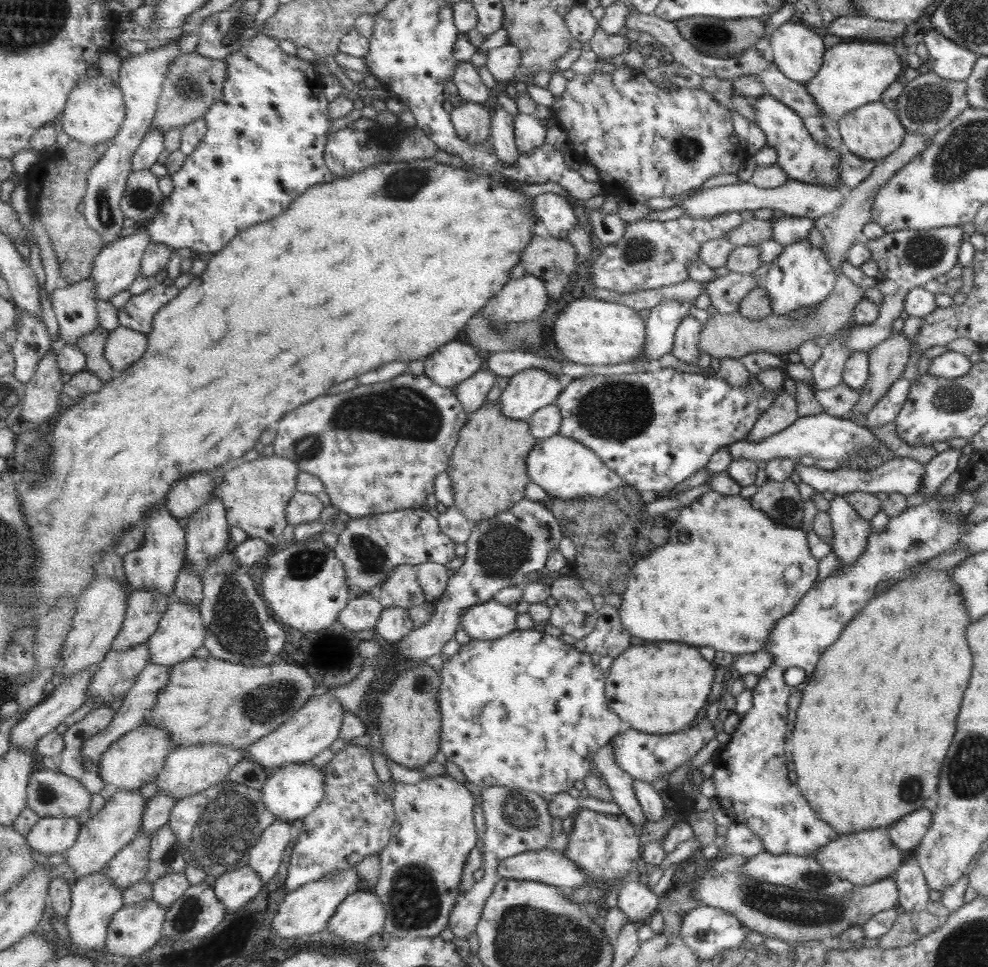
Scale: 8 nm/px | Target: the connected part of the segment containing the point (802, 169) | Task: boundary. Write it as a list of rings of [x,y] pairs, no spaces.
[[[765,93],[753,103],[755,108],[755,122],[766,135],[767,144],[776,150],[778,155],[777,165],[787,174],[787,178],[821,184],[822,186],[841,187],[840,171],[837,162],[840,153],[833,148],[826,148],[818,144],[804,126],[803,117],[798,116],[789,106],[782,104],[777,98]]]

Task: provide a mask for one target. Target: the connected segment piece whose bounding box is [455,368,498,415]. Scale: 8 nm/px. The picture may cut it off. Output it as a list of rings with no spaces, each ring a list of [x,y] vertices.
[[[492,369],[479,370],[468,381],[464,381],[460,386],[455,388],[458,398],[461,399],[462,405],[469,415],[478,413],[496,386],[498,375],[492,372]]]

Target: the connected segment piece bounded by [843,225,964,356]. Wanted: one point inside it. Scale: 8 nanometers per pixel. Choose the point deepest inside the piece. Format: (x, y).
(906, 259)

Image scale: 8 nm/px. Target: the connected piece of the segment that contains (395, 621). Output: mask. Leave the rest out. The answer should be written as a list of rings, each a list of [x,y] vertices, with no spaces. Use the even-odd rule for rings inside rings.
[[[392,607],[385,609],[376,629],[386,641],[396,644],[403,641],[415,627],[409,609]]]

